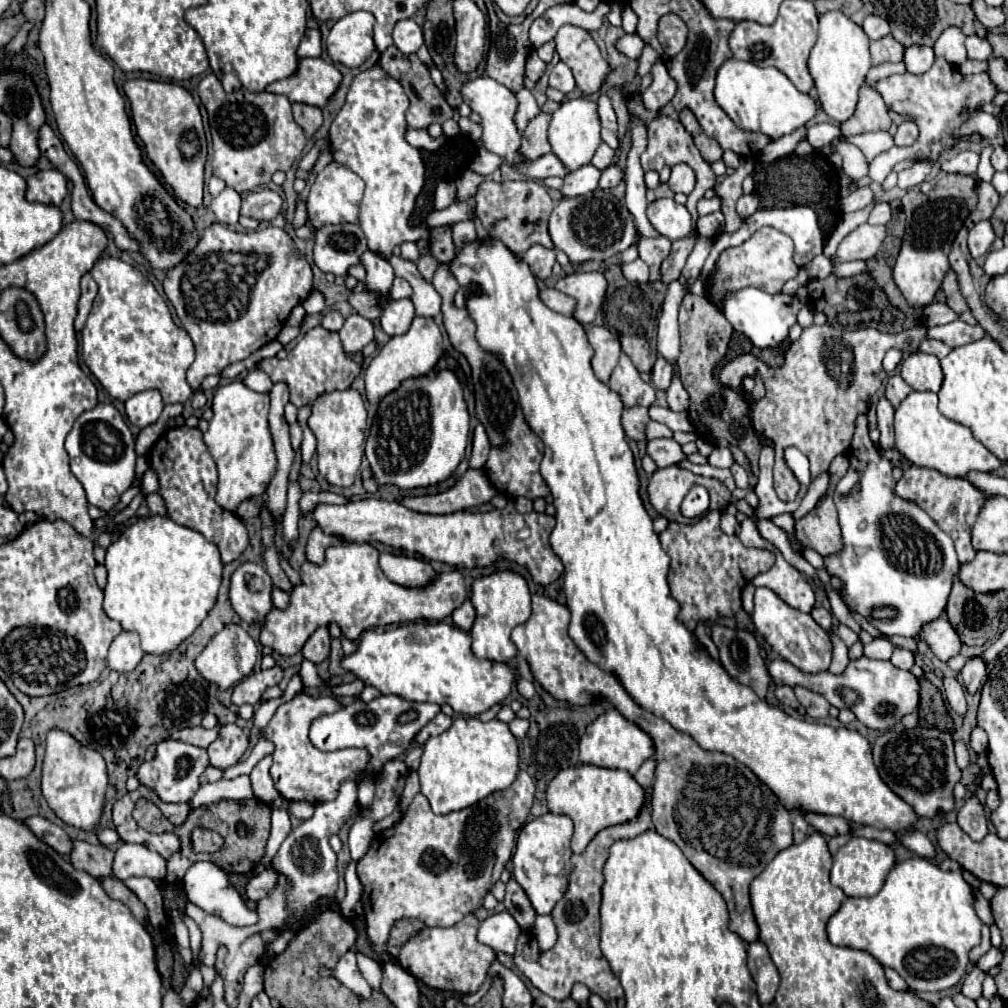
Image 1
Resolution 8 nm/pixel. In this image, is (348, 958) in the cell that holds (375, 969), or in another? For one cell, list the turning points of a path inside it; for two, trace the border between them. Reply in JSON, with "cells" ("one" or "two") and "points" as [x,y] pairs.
{"cells":"two","points":[[356,952],[356,961],[358,969],[361,971],[363,978],[370,984],[370,987],[374,989],[374,991]]}

